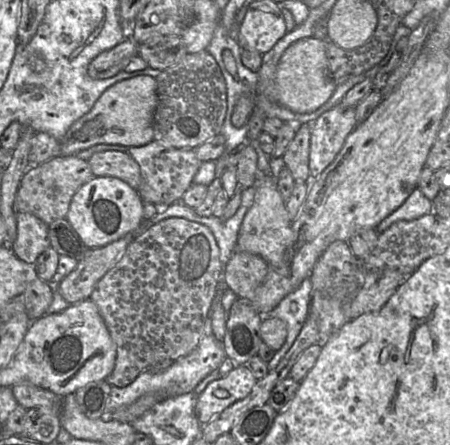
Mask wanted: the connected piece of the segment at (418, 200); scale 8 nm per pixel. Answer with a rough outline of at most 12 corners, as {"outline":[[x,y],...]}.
{"outline":[[416,187],[375,228],[380,234],[398,221],[432,213],[434,203]]}

